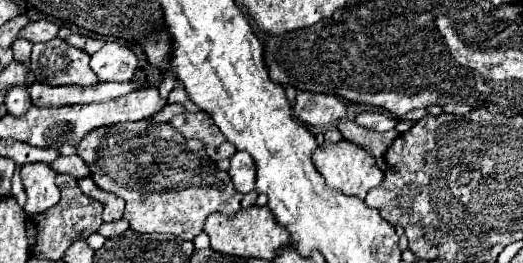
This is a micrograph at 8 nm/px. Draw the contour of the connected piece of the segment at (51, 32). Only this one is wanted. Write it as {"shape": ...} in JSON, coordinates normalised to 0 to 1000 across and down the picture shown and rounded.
{"shape":[[[78,72],[78,80],[67,80],[67,87],[55,87],[36,141],[48,141],[55,148],[59,163],[86,163],[86,156],[98,156],[105,148],[113,125],[113,95],[109,87],[98,87],[90,72]]]}

